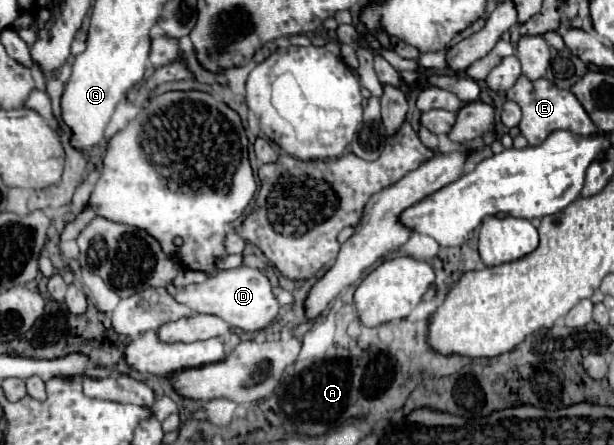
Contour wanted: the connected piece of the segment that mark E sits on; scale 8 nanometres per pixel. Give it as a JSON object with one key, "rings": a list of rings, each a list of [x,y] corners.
{"rings":[[[524,75],[516,81],[516,85],[506,93],[506,97],[514,103],[520,105],[522,109],[522,121],[520,121],[520,133],[526,137],[528,145],[540,145],[548,133],[556,131],[556,129],[564,129],[564,131],[572,131],[578,135],[590,135],[596,133],[596,125],[590,121],[590,117],[586,115],[586,111],[582,109],[580,101],[570,93],[570,91],[562,91],[558,87],[554,87],[554,83],[550,83],[548,79],[538,79],[538,81],[528,81]]]}

